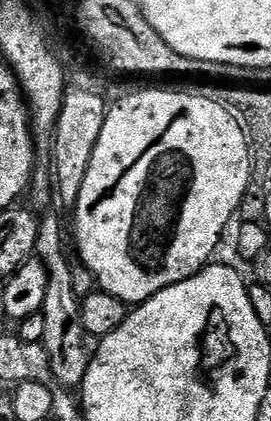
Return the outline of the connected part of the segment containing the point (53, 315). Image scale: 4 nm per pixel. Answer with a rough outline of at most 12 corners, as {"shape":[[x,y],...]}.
{"shape":[[43,215],[35,257],[48,273],[44,341],[57,383],[83,382],[81,301],[64,230]]}

